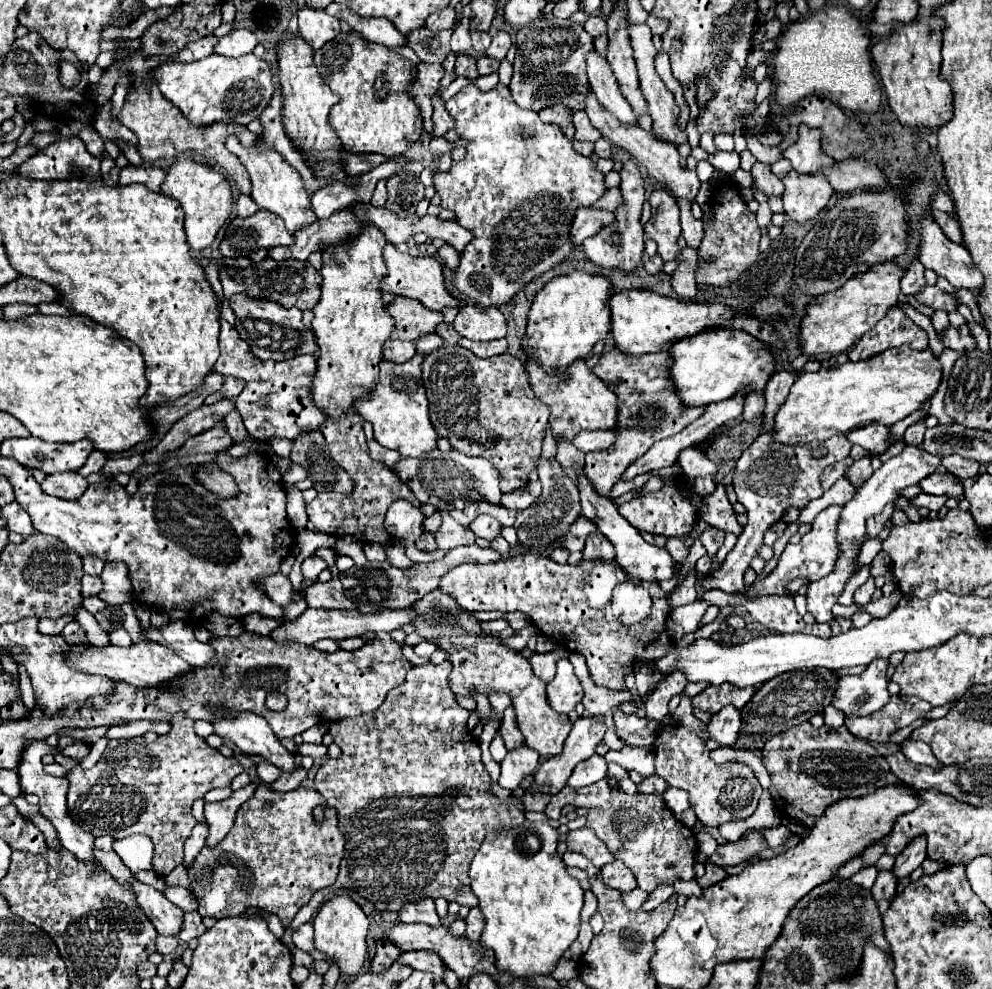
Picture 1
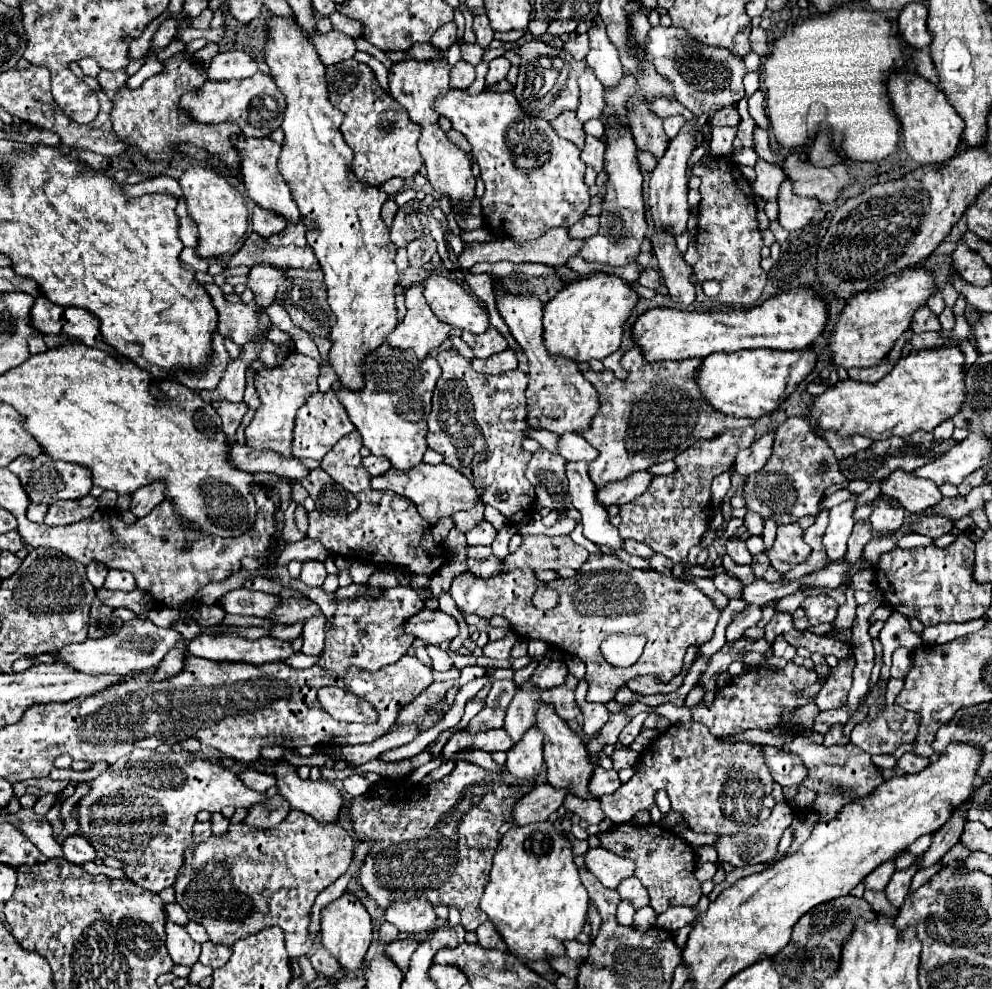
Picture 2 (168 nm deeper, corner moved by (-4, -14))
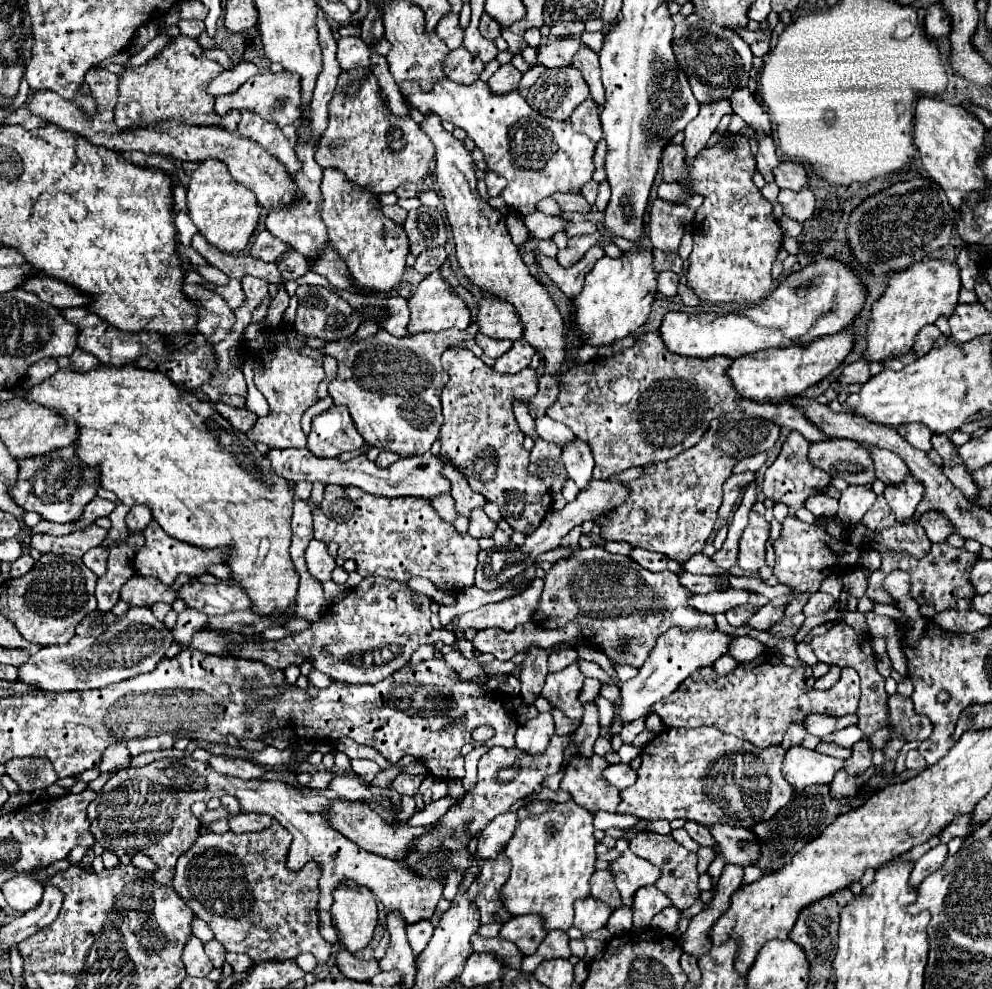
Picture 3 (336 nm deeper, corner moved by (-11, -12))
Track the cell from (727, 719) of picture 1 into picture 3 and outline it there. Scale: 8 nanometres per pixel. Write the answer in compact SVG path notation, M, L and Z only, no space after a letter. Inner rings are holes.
M796 745L786 751L782 775L784 779L796 787L804 789L810 785L826 785L832 777L842 769L842 759L834 759L818 753L816 749L806 749Z

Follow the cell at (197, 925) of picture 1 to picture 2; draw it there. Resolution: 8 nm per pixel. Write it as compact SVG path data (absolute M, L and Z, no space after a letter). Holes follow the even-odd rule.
M207 941L207 943L201 945L199 963L217 969L217 967L223 967L229 961L229 955L231 955L229 947L221 947L221 945L213 943L213 941Z

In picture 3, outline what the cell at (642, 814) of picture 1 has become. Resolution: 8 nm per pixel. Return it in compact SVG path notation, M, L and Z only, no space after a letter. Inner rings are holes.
M640 831L632 835L630 839L630 851L638 857L644 857L652 865L660 869L660 877L656 881L656 887L672 901L672 905L680 911L692 907L700 901L700 889L698 889L698 871L696 871L696 853L684 849L672 835L658 835L652 831Z

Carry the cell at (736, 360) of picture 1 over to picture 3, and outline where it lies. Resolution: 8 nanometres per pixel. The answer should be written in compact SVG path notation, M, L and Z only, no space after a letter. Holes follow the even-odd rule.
M844 329L838 335L828 335L816 339L808 345L792 345L778 349L764 349L752 355L742 355L728 367L728 379L732 381L736 393L748 401L756 403L784 403L800 395L810 385L832 373L852 349L852 331Z

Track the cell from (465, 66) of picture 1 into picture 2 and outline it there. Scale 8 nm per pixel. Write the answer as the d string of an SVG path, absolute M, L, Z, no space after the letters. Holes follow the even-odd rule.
M463 59L457 61L457 65L451 69L451 87L469 89L473 81L475 81L475 67L471 63L465 63Z

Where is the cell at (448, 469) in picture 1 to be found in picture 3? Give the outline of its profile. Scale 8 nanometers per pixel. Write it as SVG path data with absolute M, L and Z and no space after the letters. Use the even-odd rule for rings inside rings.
M306 447L304 449L270 449L266 457L272 463L272 469L276 475L288 479L288 481L310 481L310 483L336 483L342 487L356 485L366 493L372 495L382 495L382 497L404 497L404 495L414 495L414 497L424 497L432 501L440 493L450 493L450 481L442 475L442 461L432 455L424 453L420 457L404 457L392 463L388 469L376 467L376 463L368 461L366 455L358 455L348 463L340 463L338 459L322 459L312 455Z

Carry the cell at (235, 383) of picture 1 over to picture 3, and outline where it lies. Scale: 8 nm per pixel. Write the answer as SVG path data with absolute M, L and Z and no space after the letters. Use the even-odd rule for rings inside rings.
M216 403L214 405L214 409L222 415L222 417L226 417L240 433L246 433L254 423L256 423L256 415L252 413L252 411L248 411L246 407L242 407L242 409L238 409L238 407L232 407L232 405L226 405L226 403Z

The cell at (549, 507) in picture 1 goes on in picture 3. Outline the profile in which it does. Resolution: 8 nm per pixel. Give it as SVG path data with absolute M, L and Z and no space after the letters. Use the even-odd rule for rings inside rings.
M542 439L536 441L534 449L530 451L530 471L542 477L542 481L546 483L552 495L560 493L568 479L560 455L562 455L562 449L558 445L546 443Z

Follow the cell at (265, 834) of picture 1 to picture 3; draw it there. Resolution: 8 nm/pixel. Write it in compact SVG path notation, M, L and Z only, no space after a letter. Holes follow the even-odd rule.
M270 825L258 833L224 833L210 835L202 833L196 843L180 855L176 863L176 873L172 885L182 901L194 911L196 917L204 919L214 937L224 945L226 951L246 953L252 961L266 959L294 959L300 953L312 953L320 963L332 957L332 945L318 933L318 881L322 877L320 865L310 860L300 871L290 871L286 867L288 849L292 835L282 825Z

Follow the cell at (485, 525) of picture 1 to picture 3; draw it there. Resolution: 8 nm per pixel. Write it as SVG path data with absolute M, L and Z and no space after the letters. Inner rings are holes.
M476 509L476 513L472 513L472 517L470 517L468 533L472 537L480 539L480 537L492 537L494 531L496 531L496 523L482 509Z

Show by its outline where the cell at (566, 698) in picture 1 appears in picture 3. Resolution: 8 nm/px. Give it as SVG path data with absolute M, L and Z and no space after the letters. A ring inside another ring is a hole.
M572 663L566 669L558 673L550 673L546 677L542 697L548 699L548 703L552 703L552 707L562 711L566 717L582 719L584 705L578 699L582 691L582 683L584 683L584 675L578 669L578 665Z

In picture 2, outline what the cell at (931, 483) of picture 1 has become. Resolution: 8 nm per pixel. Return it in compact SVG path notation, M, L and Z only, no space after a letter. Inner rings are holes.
M895 471L885 477L881 491L897 499L909 513L923 513L927 507L935 507L943 499L937 485L917 479L917 475L907 471Z

